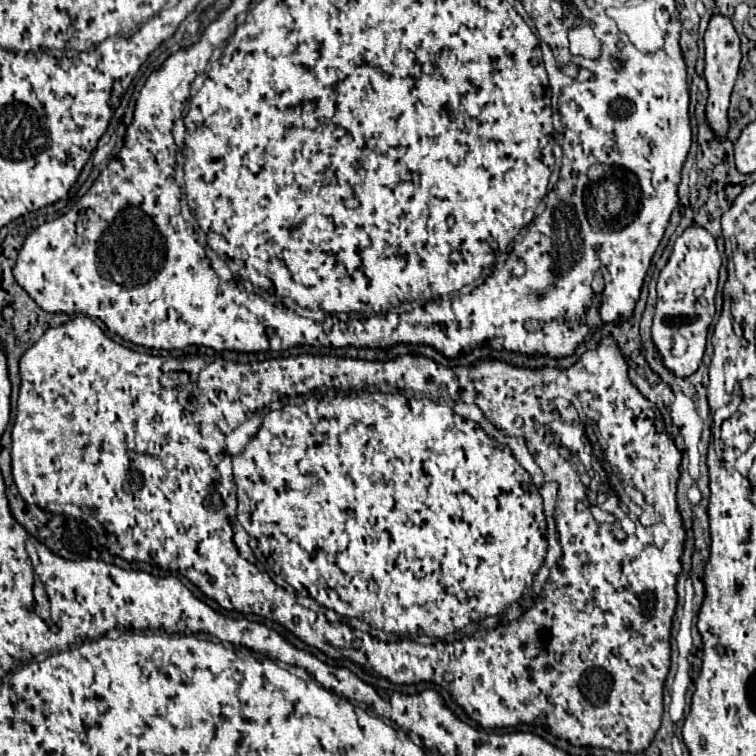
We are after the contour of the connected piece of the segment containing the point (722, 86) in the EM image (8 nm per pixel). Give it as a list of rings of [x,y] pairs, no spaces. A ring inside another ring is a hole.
[[[713,14],[705,32],[705,80],[709,86],[709,100],[707,100],[707,122],[721,138],[725,136],[729,122],[727,122],[727,108],[729,96],[739,74],[741,62],[740,39],[731,24],[731,20],[723,14]]]

